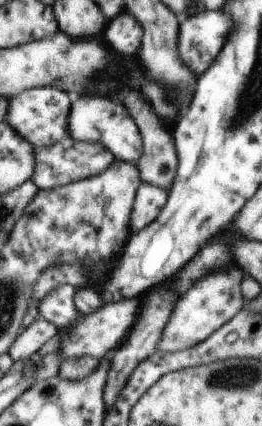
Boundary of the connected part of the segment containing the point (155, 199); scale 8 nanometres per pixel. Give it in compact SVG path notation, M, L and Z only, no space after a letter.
M139 184L139 188L135 191L135 204L133 204L135 212L131 212L129 222L131 232L139 232L147 224L151 224L151 220L157 216L157 212L165 204L165 198L167 194L161 188L155 188L151 184Z

